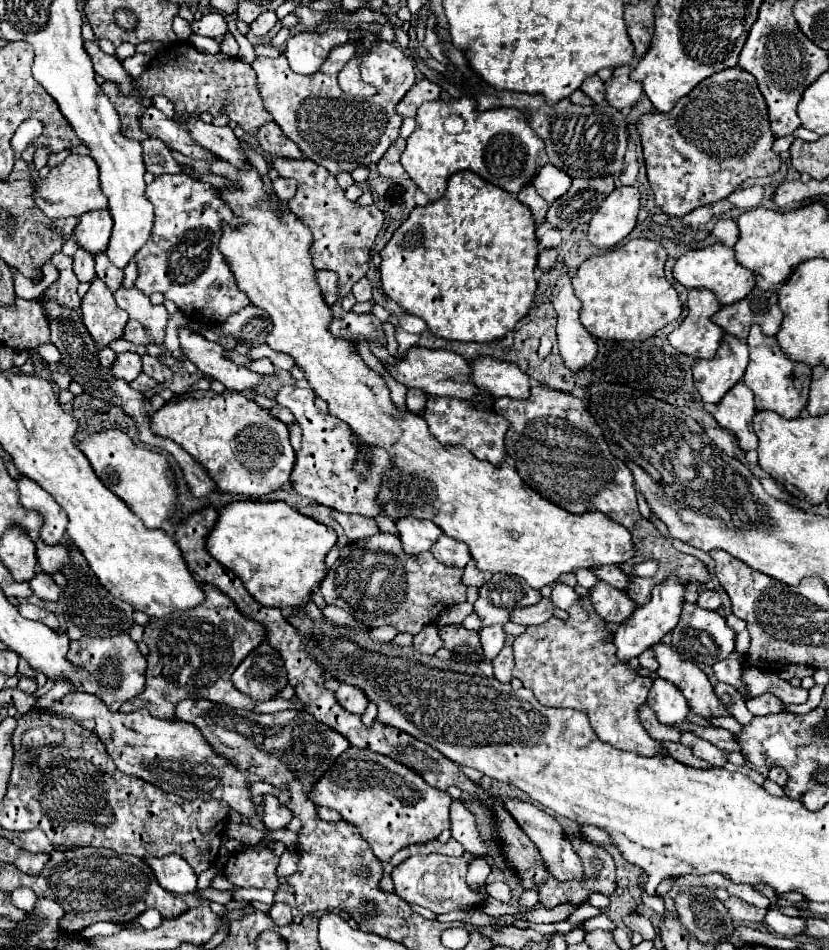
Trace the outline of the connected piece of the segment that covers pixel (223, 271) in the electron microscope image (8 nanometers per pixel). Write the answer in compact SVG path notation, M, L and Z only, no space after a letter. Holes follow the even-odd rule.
M186 172L162 174L146 186L146 198L154 206L154 228L148 242L136 254L136 288L146 296L162 292L190 320L206 324L222 324L230 314L248 306L250 298L238 290L234 274L218 250L222 220L230 226L238 226L240 220L218 198L216 188ZM220 210L224 210L224 218Z

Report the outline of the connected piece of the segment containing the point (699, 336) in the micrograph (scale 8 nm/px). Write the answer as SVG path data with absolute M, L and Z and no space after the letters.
M694 288L688 292L688 316L670 332L668 342L682 354L694 358L712 358L724 336L724 330L710 318L720 310L714 292Z

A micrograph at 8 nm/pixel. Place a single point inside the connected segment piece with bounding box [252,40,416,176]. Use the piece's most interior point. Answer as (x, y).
(340, 132)

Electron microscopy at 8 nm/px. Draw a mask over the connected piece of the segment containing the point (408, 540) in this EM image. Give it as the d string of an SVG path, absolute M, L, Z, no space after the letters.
M400 518L396 528L400 532L402 548L406 554L430 552L430 546L434 546L434 542L442 536L442 530L434 522L418 518Z

